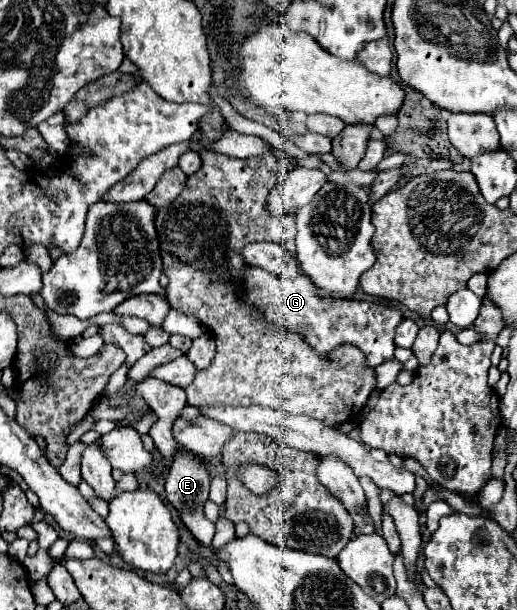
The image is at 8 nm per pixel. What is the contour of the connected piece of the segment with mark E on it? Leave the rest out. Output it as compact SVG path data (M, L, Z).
M179 448L177 458L173 460L173 468L169 470L167 482L165 482L167 500L177 508L181 520L191 530L191 534L207 546L211 544L211 538L215 534L215 524L203 516L203 504L209 500L209 486L211 486L211 474L207 470L207 462L199 454L193 454L191 450L185 450L185 448Z

